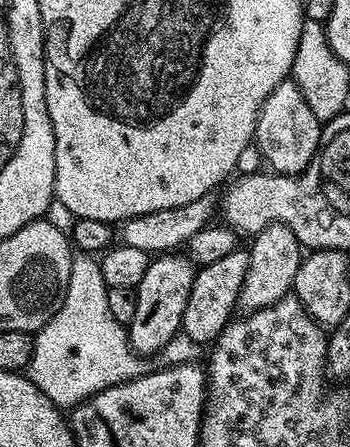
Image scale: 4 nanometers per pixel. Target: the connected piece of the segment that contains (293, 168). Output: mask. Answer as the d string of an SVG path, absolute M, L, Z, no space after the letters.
M289 78L269 94L256 119L254 148L264 155L264 160L273 173L282 176L299 176L314 158L320 145L322 122L310 110L302 90L298 90L296 81Z

